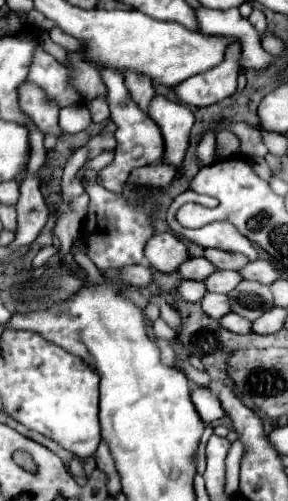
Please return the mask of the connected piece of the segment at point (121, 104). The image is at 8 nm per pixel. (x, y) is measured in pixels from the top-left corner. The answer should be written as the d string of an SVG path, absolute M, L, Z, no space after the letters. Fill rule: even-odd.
M101 70L103 74L103 82L109 90L107 98L109 98L109 108L111 108L111 120L117 124L117 132L115 132L115 138L117 138L117 148L115 148L115 160L105 166L103 170L97 172L97 180L99 184L103 184L107 190L111 192L121 192L125 180L129 178L129 174L135 170L135 168L141 168L141 166L149 166L149 164L159 164L163 160L163 154L165 154L165 140L163 140L163 134L159 130L159 126L149 118L145 116L135 102L131 102L131 96L129 96L129 90L125 88L125 82L123 82L123 76L115 70Z

